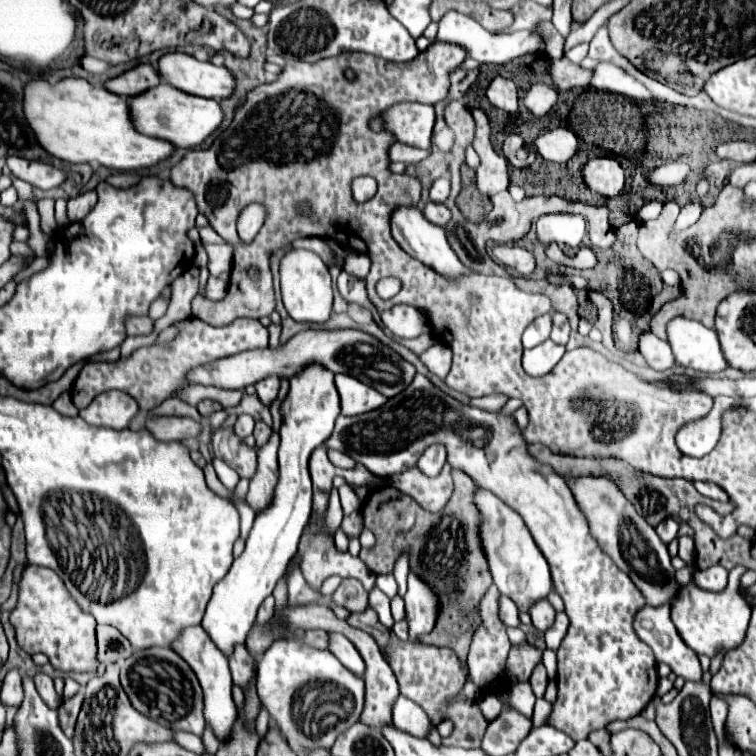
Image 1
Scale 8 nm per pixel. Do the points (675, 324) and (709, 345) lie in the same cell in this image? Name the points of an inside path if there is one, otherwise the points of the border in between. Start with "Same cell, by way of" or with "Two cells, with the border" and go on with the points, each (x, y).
Same cell, by way of (691, 342)

